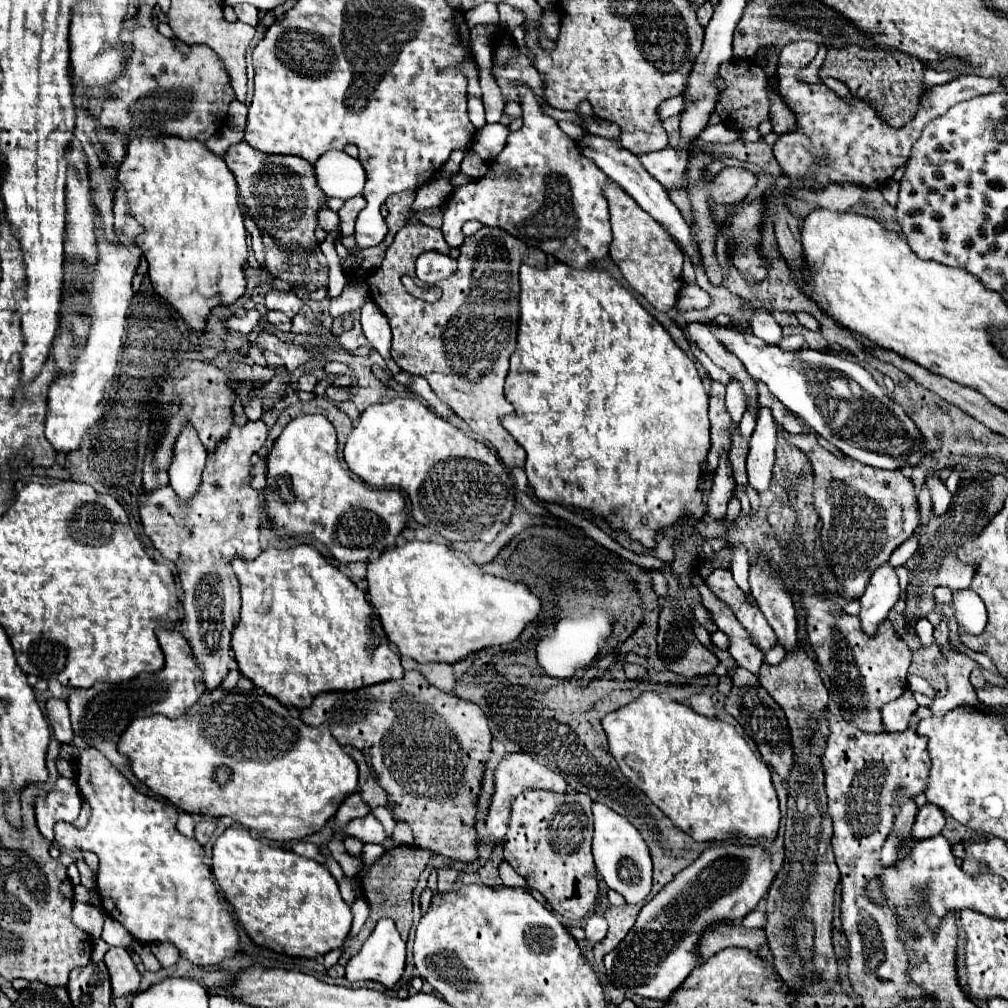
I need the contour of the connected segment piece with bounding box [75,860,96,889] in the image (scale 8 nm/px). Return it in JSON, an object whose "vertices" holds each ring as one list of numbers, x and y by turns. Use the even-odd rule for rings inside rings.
{"vertices":[[77,860,75,861,80,874,80,883,84,885,87,889,92,889,95,887,95,876,85,863,85,861],[94,878,94,879,93,879]]}

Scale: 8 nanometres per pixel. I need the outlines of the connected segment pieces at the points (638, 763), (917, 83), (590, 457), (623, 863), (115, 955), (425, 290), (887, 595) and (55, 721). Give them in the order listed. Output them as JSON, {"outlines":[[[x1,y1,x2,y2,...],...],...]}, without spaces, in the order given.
{"outlines":[[[644,691,632,703,606,713,602,727,608,737,608,747,616,759,620,771,642,789,656,807,660,807,672,823,694,837,696,841,722,841,734,837,766,837,774,839,780,823,778,797,770,779,770,769,760,761,744,737,736,733,730,723,716,717,704,717,692,711,688,705,676,701,664,701,652,691]],[[848,47,846,51,828,49,824,65,820,67,820,77,834,77,842,81,854,97,870,103,890,127,904,127,910,123,920,107,922,95,928,91,922,81,924,61,900,51,864,51,860,47]],[[552,263,544,269,522,265,520,267,520,319,518,319,518,345,510,357,510,371,504,387,506,399,514,405,514,415,502,419,502,427,524,447,526,451,526,475,528,483,534,489,536,497,574,505,578,509,588,509,594,515,602,515,612,529,622,529,630,533,632,539,640,541,646,547,652,547,656,541,656,531,660,527,680,521,680,515,692,515,700,519,706,513,704,495,700,491,702,465,710,447,710,419,708,419,708,393,702,387,696,365,686,353,672,341,670,333,656,321,628,289,624,289,608,271,598,269,594,263,586,269,574,269,566,263]],[[594,803,594,839,592,839,592,855,598,873,606,881,606,885,624,895,626,903,640,903,652,885,652,861,646,841,640,831,620,813,612,811,602,803]],[[110,947,104,957,104,963,110,971,114,997,126,997,126,995,138,991,140,973,138,973,130,953,124,947]],[[416,283,408,287,408,293,422,299,422,301,436,301,440,299,440,289,438,287,418,287]],[[884,563,884,567,876,569,864,595,858,599,860,601,858,617,864,635,874,637,878,633,880,623,886,619,888,611,894,607,898,597,900,597,900,587,894,567,890,563]],[[50,697,46,701,46,711,48,711,48,719,50,719,50,727,52,727,54,737,60,743,72,743,74,733,72,733,72,727,70,727,70,717,68,717,66,701]]]}

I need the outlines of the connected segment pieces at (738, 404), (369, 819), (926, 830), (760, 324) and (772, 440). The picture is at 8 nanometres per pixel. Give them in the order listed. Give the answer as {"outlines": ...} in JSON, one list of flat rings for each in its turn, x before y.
{"outlines":[[[732,381,726,387,726,409,732,415,732,425,730,425,730,431,732,431,732,427,740,423,740,419,746,411,746,399,742,393,742,385,738,385,738,381]],[[366,815,362,819,352,819,342,831,344,835,352,835,362,843,384,843,388,837,380,821,376,821,372,815]],[[926,803,916,815,912,837,916,841,924,841,942,833,942,829,944,829,944,811,940,811,940,807,932,807,932,803,930,805]],[[754,305,754,307,756,311,760,311,760,315,752,319,752,333,770,345,778,345,778,341,782,339,782,327,770,313,764,311,764,307,760,305]],[[760,407,746,461,748,481,758,493,766,491,770,485,774,465,774,445,776,445,776,421,772,417,772,409]]]}

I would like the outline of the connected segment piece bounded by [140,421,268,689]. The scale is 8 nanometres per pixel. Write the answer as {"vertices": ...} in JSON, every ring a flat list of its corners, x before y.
{"vertices":[[248,421,244,427,234,425,228,437,218,443,216,451,208,455,200,491,188,503,180,503,172,495,170,485,140,495,140,519,146,535,166,559,176,563,184,589,180,633,204,673,206,689,220,687,232,665,230,633,236,623,236,611,240,611,240,595,230,561,234,557,254,559,262,551,258,539,264,507,260,493,246,479,250,477,252,453,264,445,266,437,268,429,264,421]]}

